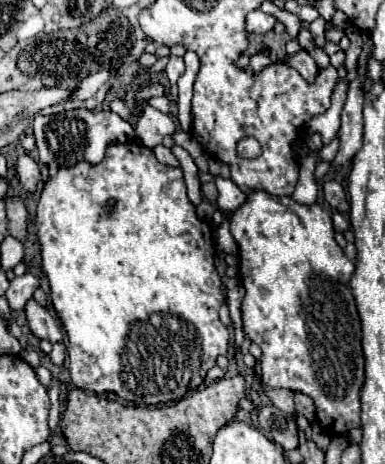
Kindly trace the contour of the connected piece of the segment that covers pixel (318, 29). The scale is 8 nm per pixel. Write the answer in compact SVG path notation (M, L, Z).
M320 17L320 19L316 19L316 21L312 21L310 23L310 27L308 27L308 31L312 33L312 39L314 39L314 43L316 43L316 47L324 47L326 45L326 37L324 37L324 31L326 31L326 27L324 27L324 19Z

